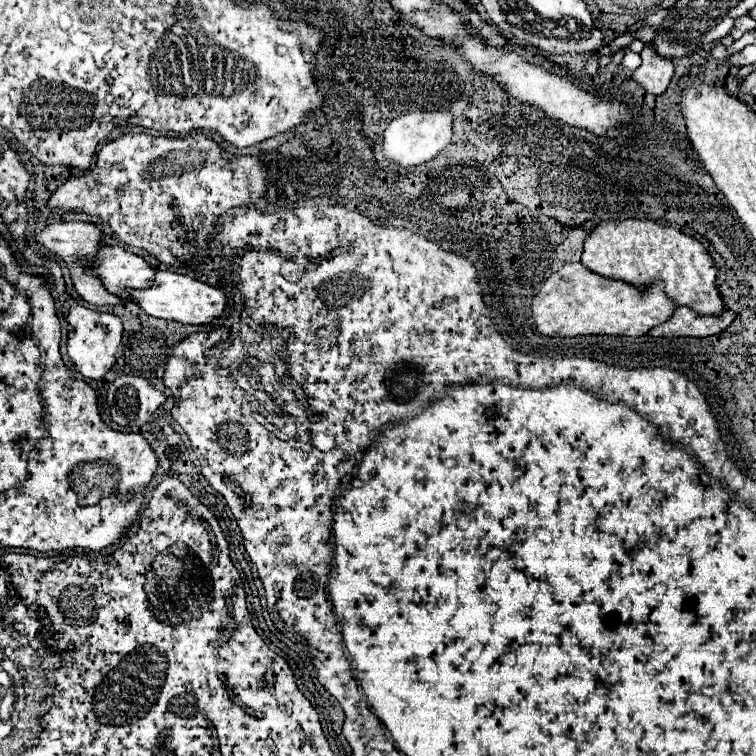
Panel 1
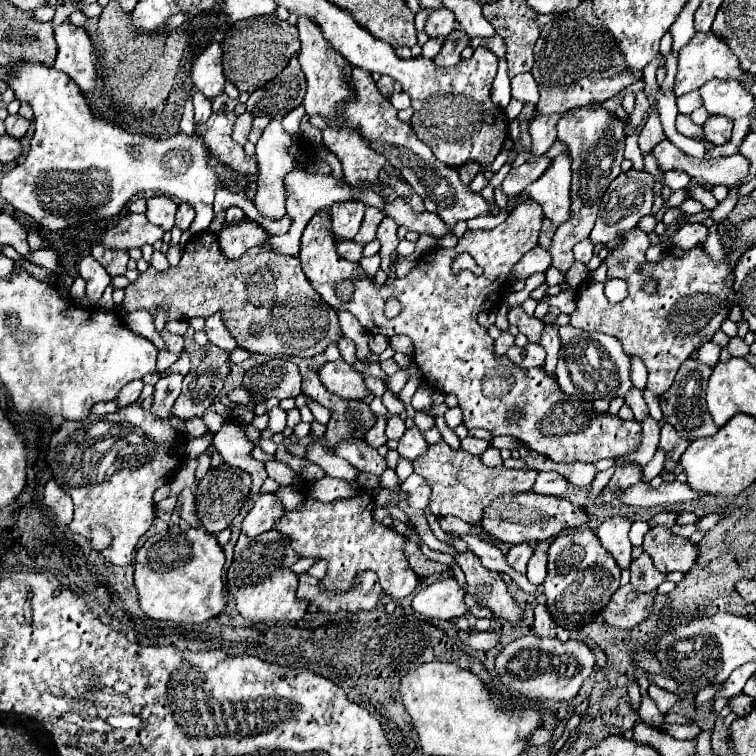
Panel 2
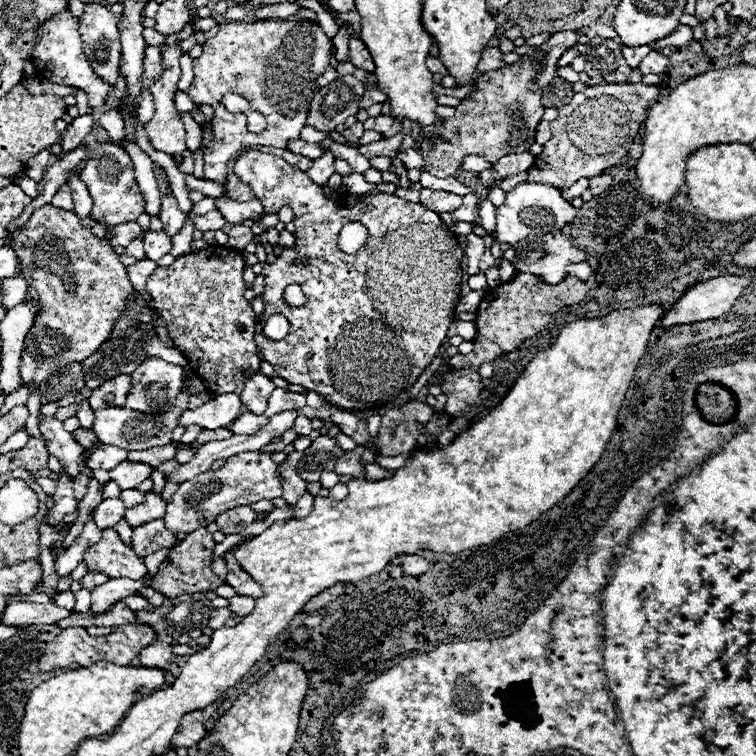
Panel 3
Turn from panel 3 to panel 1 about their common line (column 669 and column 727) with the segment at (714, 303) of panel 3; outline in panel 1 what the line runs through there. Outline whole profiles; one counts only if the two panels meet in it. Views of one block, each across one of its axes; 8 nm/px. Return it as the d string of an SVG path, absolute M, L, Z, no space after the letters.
M680 306L672 314L672 318L656 328L652 328L648 334L650 336L676 336L676 338L706 338L706 336L716 336L724 332L732 320L736 318L734 312L724 312L720 316L698 316L694 310Z

